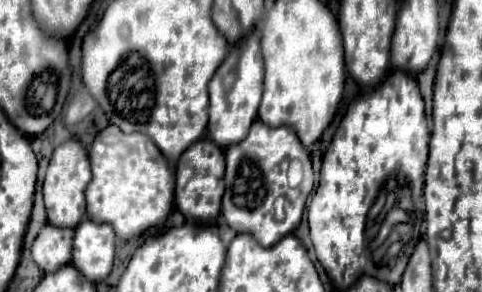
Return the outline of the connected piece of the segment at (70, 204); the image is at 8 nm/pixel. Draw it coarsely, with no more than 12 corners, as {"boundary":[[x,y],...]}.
{"boundary":[[76,138],[54,150],[44,180],[52,226],[86,216],[92,172]]}

